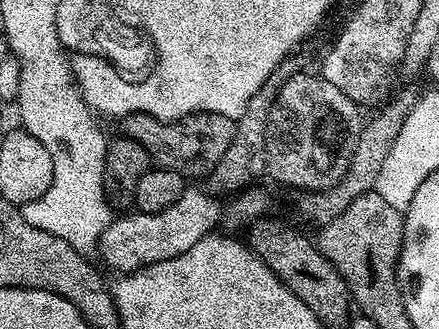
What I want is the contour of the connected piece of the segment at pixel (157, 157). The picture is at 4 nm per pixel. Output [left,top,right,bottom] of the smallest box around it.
[121,113,236,180]

